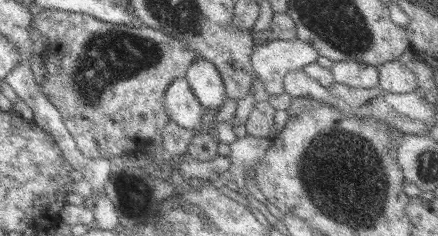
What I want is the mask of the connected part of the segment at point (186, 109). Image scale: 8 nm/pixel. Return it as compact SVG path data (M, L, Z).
M175 78L167 87L163 96L163 111L168 120L182 129L199 130L205 110L195 100L191 88L181 78Z

